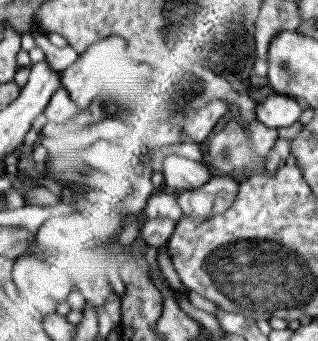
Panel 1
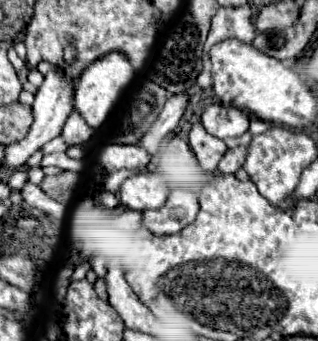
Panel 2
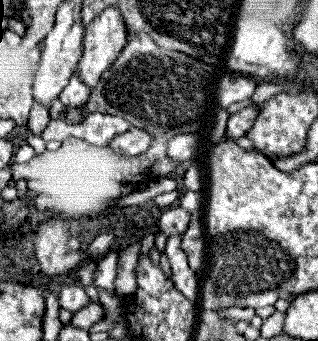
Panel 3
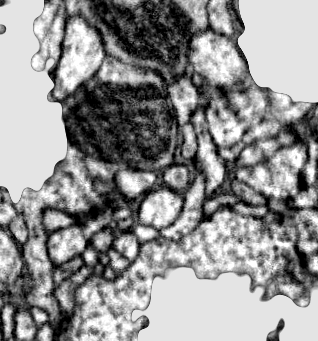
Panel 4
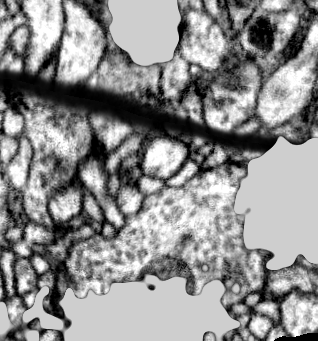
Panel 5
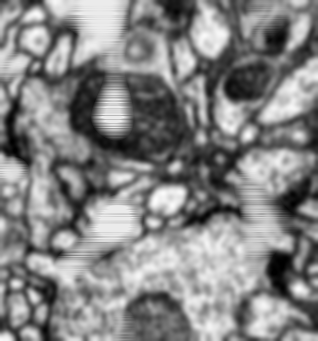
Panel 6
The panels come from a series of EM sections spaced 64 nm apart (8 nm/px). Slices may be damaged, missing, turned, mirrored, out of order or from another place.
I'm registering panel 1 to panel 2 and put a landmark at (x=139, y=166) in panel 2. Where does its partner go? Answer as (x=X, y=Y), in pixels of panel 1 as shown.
(x=190, y=147)

